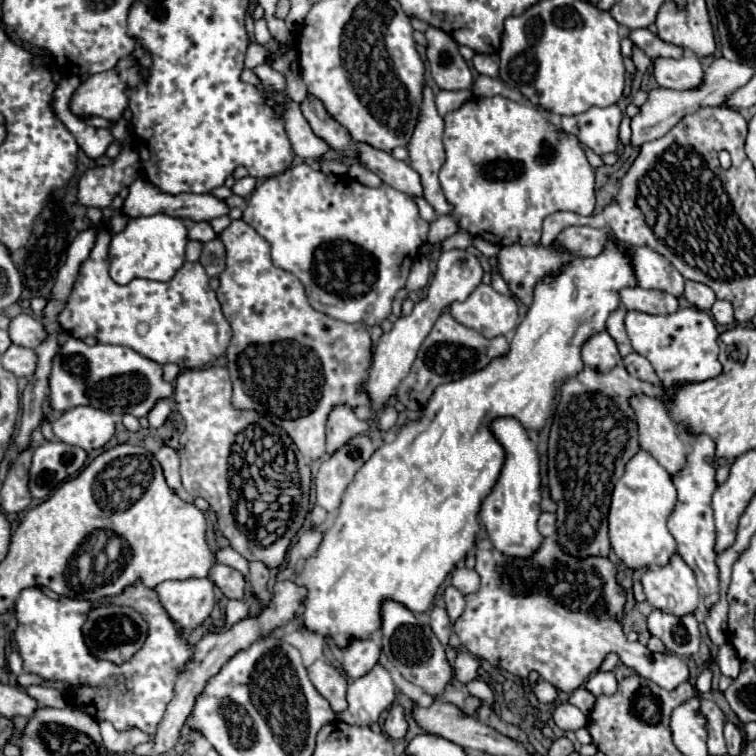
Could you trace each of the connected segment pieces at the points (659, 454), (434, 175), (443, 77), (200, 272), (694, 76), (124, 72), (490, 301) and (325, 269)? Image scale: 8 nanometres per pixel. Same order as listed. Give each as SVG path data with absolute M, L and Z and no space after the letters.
M639 394L639 396L631 396L629 400L635 416L637 416L637 432L639 432L639 446L643 450L647 450L669 474L675 474L677 470L683 468L685 464L685 454L687 454L687 442L683 442L681 436L677 436L677 426L671 420L671 416L667 414L663 402L655 396L647 396L647 394Z
M429 86L423 90L421 118L409 142L409 156L411 156L411 168L415 168L421 176L425 200L435 208L437 214L451 214L451 204L447 204L447 198L443 196L443 190L439 188L439 168L443 166L443 118L439 116L435 108L435 96Z
M429 28L427 38L427 60L431 76L443 90L465 90L473 86L473 74L459 52L459 44L453 36L439 28Z
M99 230L91 256L81 264L75 286L67 298L63 312L59 312L59 324L73 338L93 336L103 344L121 344L129 346L135 352L159 362L175 362L181 370L205 368L221 358L231 340L231 326L221 312L221 304L215 292L209 286L209 276L199 262L185 262L179 272L169 282L151 282L151 280L133 280L127 286L119 286L109 276L109 258L107 248L111 242L109 230Z
M685 52L685 56L679 60L657 58L653 76L663 88L671 88L671 90L699 88L699 84L703 84L703 66L695 54Z
M135 48L133 54L127 58L127 60L119 60L119 64L109 70L109 72L101 72L101 74L93 74L93 76L87 76L81 86L75 90L75 94L71 96L69 100L69 108L71 112L77 116L77 118L91 118L91 116L101 116L105 120L119 120L123 110L127 108L129 100L125 96L125 88L127 86L135 86L141 82L141 72L135 68L135 60L141 64L141 68L149 68L151 66L151 58L149 54L143 50L143 48Z
M479 284L467 300L451 304L449 312L457 322L487 338L513 332L519 318L515 298L499 294L489 284Z
M305 162L259 184L241 218L271 244L273 264L303 282L315 310L343 322L363 322L367 326L381 324L391 314L393 296L405 286L409 268L417 260L429 232L429 222L419 216L419 208L411 196L387 184L371 188L347 176L325 174Z

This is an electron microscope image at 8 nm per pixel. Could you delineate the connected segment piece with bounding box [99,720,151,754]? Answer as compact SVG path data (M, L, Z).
M101 720L99 726L101 726L101 736L103 736L105 748L111 752L117 752L117 754L131 752L137 744L151 740L145 732L139 732L139 728L129 728L127 732L119 732L119 730L115 730L113 724L107 724L107 720Z

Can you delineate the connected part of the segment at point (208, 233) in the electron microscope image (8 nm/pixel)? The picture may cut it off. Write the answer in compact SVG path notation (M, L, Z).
M195 222L189 224L189 240L199 240L199 242L209 242L217 238L217 234L213 232L213 228L207 222Z

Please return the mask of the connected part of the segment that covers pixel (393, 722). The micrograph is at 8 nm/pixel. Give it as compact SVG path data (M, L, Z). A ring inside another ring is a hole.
M395 704L391 710L389 710L389 716L385 720L385 726L383 726L385 734L393 740L399 740L399 738L405 738L409 726L407 726L407 718L405 718L405 710L401 704Z

